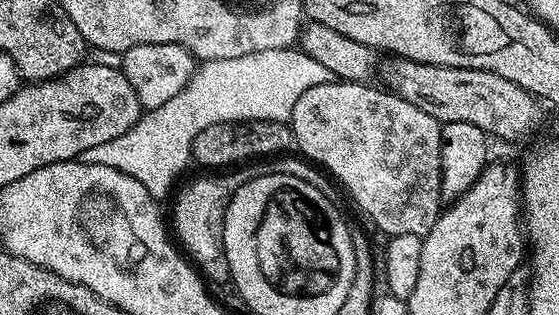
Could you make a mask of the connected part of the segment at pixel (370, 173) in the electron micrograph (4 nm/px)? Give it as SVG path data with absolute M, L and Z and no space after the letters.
M336 79L329 83L321 83L317 87L309 87L309 91L305 91L305 95L301 95L301 99L297 99L297 107L293 107L293 115L289 122L294 144L297 149L299 145L300 150L298 149L298 152L306 160L322 167L338 184L340 181L347 188L348 195L359 204L360 211L367 213L368 219L381 232L387 233L386 235L391 237L417 235L424 238L433 227L433 223L437 223L441 212L441 175L443 174L441 171L441 147L443 146L441 131L443 130L443 125L437 119L433 119L433 115L425 115L425 111L421 111L421 107L413 107L413 103L405 103L405 99L401 99L386 88L374 89L373 86L374 84L371 83Z

